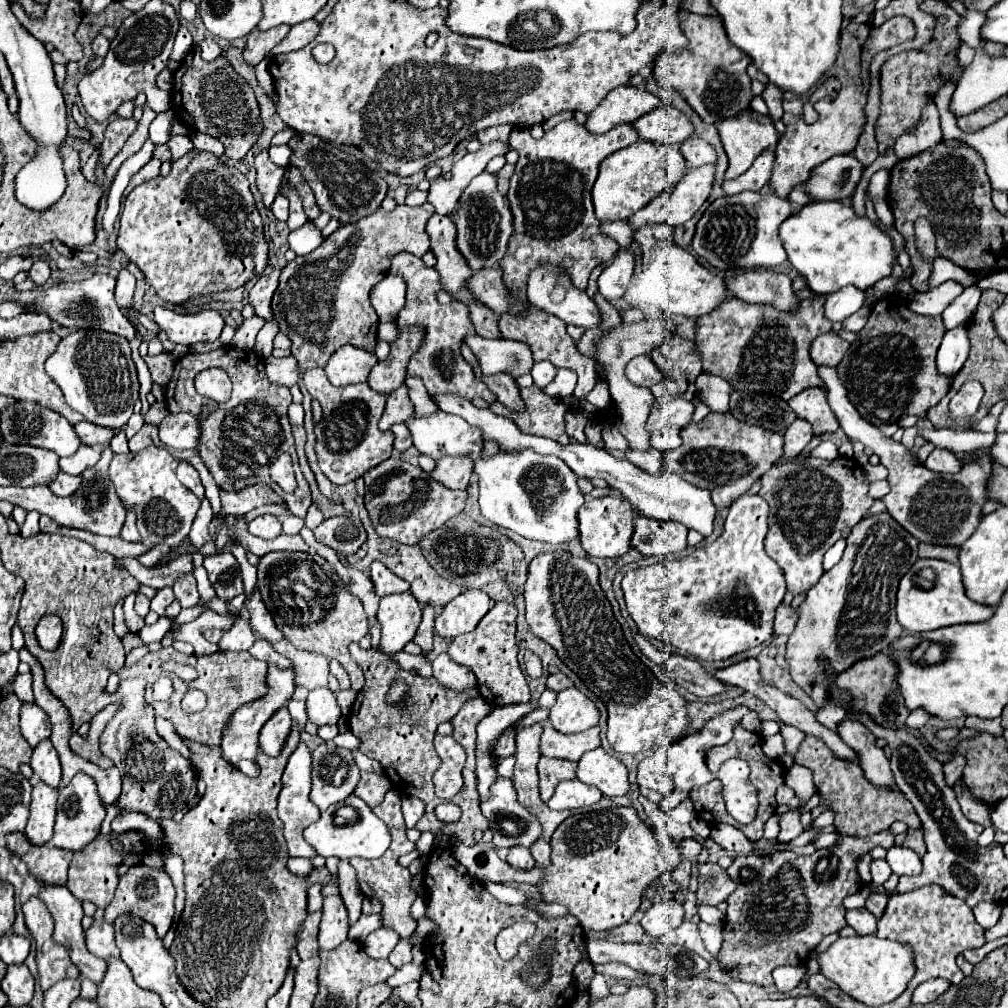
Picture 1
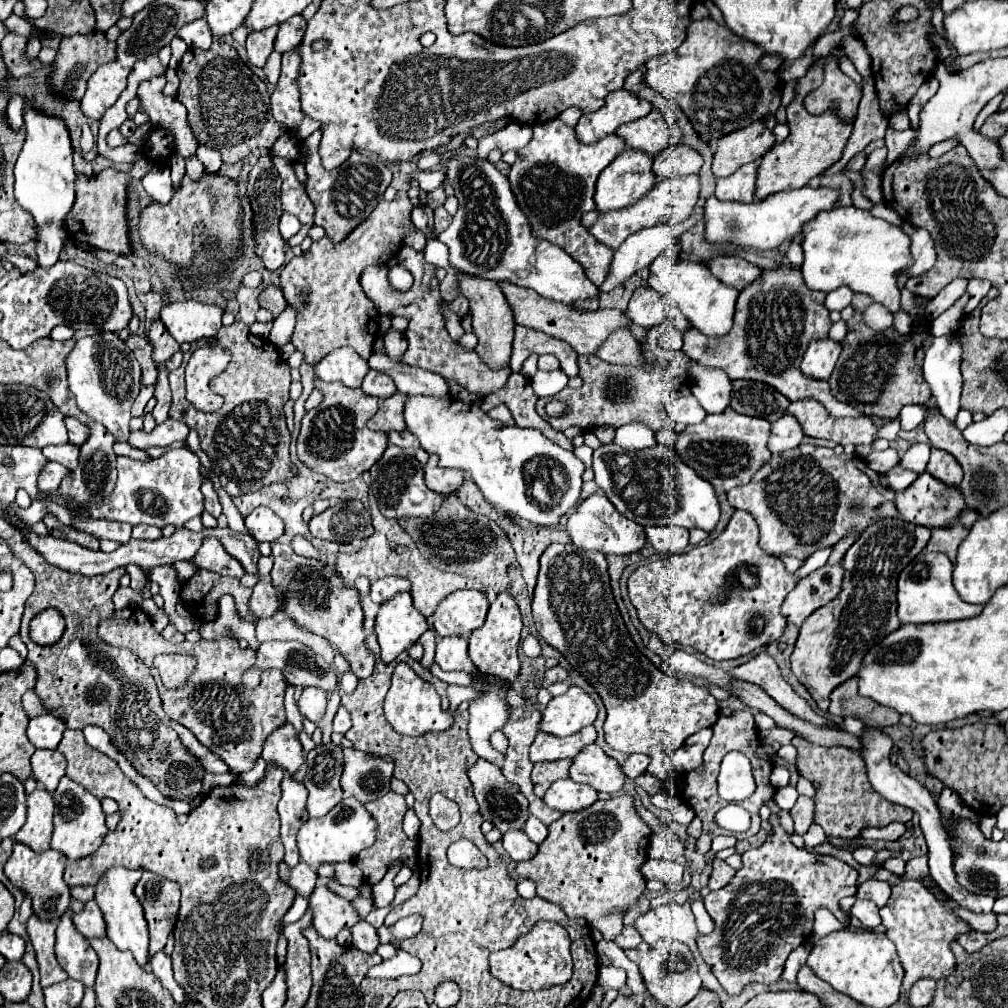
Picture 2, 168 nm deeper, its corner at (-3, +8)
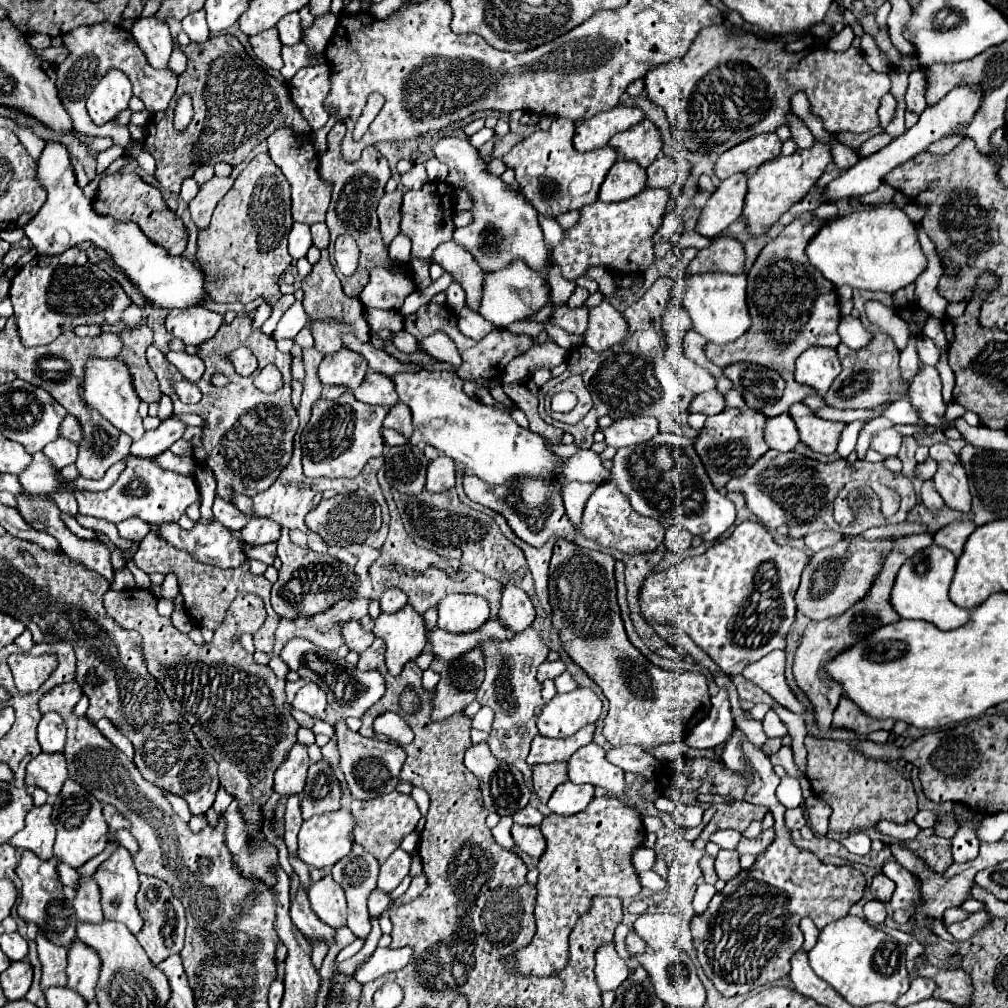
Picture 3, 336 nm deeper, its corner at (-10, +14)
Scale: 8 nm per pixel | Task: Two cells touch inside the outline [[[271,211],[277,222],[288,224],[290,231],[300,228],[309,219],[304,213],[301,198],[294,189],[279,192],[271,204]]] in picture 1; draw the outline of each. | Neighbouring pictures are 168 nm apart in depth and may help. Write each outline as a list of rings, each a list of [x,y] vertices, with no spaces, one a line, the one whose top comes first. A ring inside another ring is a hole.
[[[285,189],[283,192],[289,201],[289,215],[285,223],[288,224],[288,228],[292,231],[300,228],[309,218],[304,213],[301,198],[298,196],[298,193],[294,189]]]
[[[279,192],[279,194],[274,198],[271,204],[271,211],[276,217],[277,222],[286,222],[289,215],[289,201],[285,196],[285,193]]]

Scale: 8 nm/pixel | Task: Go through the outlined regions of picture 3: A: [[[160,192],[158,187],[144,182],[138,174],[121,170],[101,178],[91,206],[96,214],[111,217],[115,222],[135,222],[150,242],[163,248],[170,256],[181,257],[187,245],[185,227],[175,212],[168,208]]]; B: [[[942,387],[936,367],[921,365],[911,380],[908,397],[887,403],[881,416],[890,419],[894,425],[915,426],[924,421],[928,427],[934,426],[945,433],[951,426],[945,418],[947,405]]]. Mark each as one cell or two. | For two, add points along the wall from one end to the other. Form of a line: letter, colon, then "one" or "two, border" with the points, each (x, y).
A: one
B: two, border (908, 396), (909, 401), (917, 409), (921, 420)

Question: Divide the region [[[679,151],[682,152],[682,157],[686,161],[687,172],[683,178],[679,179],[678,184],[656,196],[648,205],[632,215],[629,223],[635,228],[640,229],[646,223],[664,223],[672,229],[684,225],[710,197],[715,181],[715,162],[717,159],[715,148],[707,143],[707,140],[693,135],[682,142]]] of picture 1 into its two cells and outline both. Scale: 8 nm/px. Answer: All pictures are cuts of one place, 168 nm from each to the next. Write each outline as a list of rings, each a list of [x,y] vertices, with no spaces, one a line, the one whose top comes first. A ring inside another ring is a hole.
[[[696,135],[690,136],[679,146],[682,157],[686,161],[687,169],[696,169],[705,164],[713,164],[717,159],[715,148]]]
[[[715,163],[705,164],[696,169],[687,169],[684,177],[679,179],[678,184],[656,196],[648,205],[640,209],[639,212],[635,212],[629,219],[629,223],[637,229],[642,228],[646,223],[664,223],[668,224],[672,229],[679,225],[684,225],[703,206],[704,202],[708,200],[714,186],[714,181]]]

